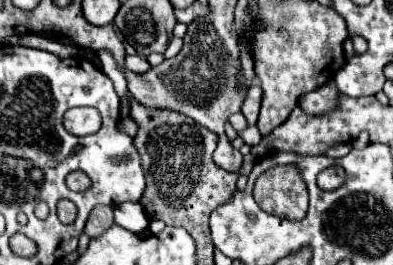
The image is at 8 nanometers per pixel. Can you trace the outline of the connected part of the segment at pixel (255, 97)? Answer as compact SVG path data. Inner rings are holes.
M255 79L255 81L251 83L251 87L249 87L247 95L245 95L243 107L241 107L241 113L245 115L245 119L247 119L247 123L249 123L249 125L255 125L255 123L257 123L259 107L261 107L261 95L263 95L261 85L259 85L259 81Z

